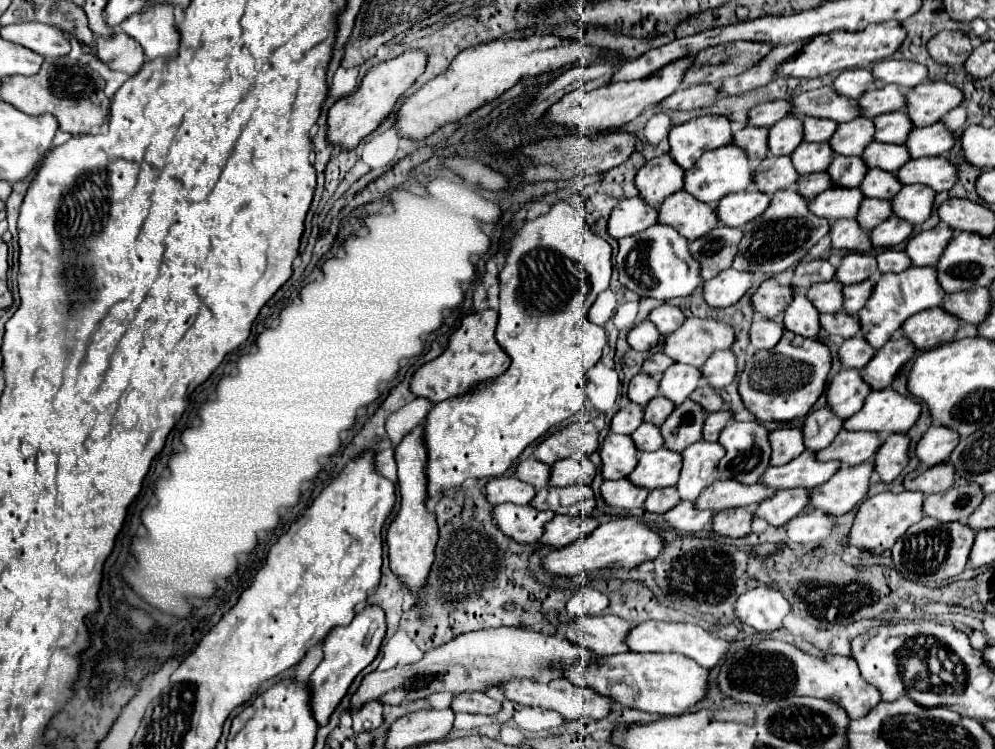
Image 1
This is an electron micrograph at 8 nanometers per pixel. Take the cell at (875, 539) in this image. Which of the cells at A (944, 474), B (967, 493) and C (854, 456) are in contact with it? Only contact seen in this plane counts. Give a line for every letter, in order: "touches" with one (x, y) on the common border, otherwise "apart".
A: touches (917, 491)
B: touches (921, 507)
C: apart

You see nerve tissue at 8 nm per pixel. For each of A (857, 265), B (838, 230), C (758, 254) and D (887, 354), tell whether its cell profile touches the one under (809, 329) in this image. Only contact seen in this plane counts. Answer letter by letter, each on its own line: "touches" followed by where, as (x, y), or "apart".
A: apart
B: apart
C: apart
D: apart

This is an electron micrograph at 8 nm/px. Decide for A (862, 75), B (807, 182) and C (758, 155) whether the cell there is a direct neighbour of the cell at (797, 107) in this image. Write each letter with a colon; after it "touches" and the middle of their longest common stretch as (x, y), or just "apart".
A: touches (841, 94)
B: apart
C: apart

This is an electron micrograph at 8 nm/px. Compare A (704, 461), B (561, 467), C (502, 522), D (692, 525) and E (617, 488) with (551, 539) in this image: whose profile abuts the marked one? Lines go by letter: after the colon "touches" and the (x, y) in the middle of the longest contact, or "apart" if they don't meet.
A: apart
B: apart
C: touches (543, 526)
D: apart
E: apart

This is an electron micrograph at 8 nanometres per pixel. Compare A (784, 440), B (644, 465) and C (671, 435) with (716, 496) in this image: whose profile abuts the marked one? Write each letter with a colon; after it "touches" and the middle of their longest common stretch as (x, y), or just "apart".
A: apart
B: apart
C: apart

